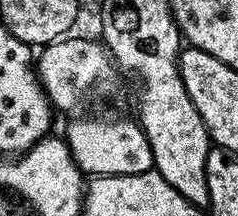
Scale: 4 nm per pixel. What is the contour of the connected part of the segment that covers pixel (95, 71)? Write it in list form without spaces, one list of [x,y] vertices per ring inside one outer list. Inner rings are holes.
[[[67,36],[44,45],[40,56],[36,57],[36,76],[50,98],[54,109],[69,112],[83,105],[93,94],[93,90],[104,88],[111,92],[119,84],[120,73],[110,53],[100,41]]]

